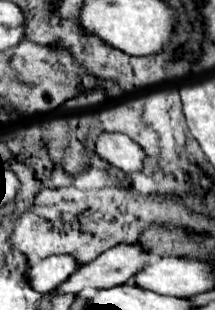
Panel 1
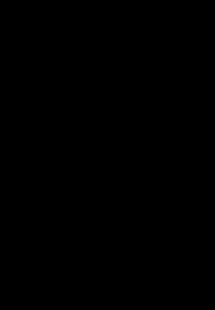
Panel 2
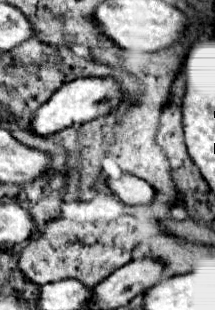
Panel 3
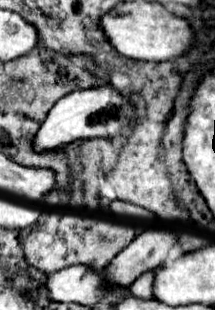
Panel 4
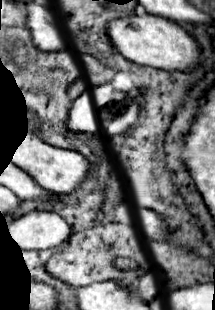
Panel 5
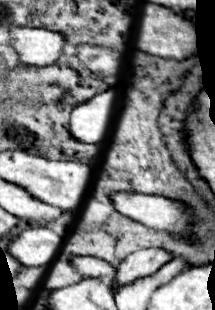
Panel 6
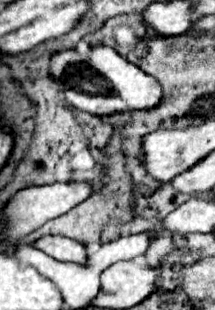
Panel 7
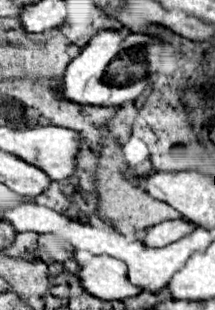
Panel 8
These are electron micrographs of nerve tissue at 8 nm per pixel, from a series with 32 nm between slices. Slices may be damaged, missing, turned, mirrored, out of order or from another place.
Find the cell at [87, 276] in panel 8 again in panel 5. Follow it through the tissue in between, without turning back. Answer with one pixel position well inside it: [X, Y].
[116, 303]

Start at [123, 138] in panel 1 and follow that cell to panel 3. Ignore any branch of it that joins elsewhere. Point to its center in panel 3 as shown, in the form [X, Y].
[133, 191]

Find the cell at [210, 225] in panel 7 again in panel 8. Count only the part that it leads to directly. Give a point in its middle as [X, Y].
[151, 268]

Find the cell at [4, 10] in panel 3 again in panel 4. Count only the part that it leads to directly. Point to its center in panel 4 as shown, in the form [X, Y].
[11, 36]

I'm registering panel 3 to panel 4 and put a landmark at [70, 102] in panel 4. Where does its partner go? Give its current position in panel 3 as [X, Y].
[73, 87]

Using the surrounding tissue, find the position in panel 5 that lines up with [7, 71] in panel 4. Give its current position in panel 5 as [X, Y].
[40, 61]

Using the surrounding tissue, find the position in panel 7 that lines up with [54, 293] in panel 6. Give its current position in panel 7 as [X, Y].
[159, 275]

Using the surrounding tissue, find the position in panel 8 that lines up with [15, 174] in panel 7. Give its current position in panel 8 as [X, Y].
[201, 158]

